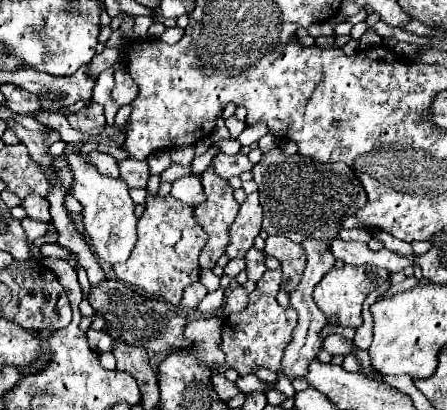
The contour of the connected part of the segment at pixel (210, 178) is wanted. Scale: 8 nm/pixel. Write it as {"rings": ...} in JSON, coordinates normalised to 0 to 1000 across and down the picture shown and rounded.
{"rings":[[[463,412],[463,417],[450,427],[450,451],[454,451],[454,466],[459,466],[459,476],[463,476],[463,490],[450,495],[450,500],[441,500],[441,505],[432,505],[432,529],[436,529],[436,539],[459,559],[459,568],[468,573],[468,588],[463,588],[463,598],[454,602],[450,622],[445,622],[445,646],[450,646],[450,656],[477,656],[481,641],[485,641],[485,632],[503,617],[503,607],[508,607],[508,598],[512,598],[512,554],[517,554],[521,539],[530,534],[535,495],[530,495],[526,480],[521,480],[517,451],[512,451],[503,437],[485,432],[485,427],[477,422],[477,412]]]}

